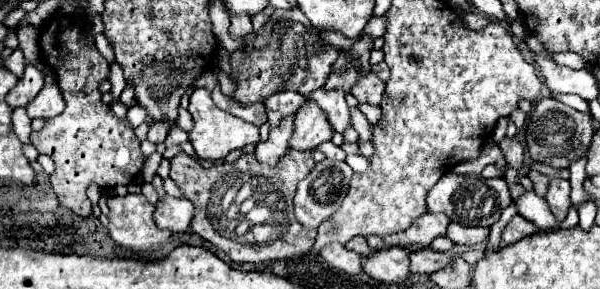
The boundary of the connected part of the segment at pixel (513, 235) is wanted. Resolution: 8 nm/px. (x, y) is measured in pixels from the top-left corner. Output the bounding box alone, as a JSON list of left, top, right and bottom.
[503,216,539,246]

